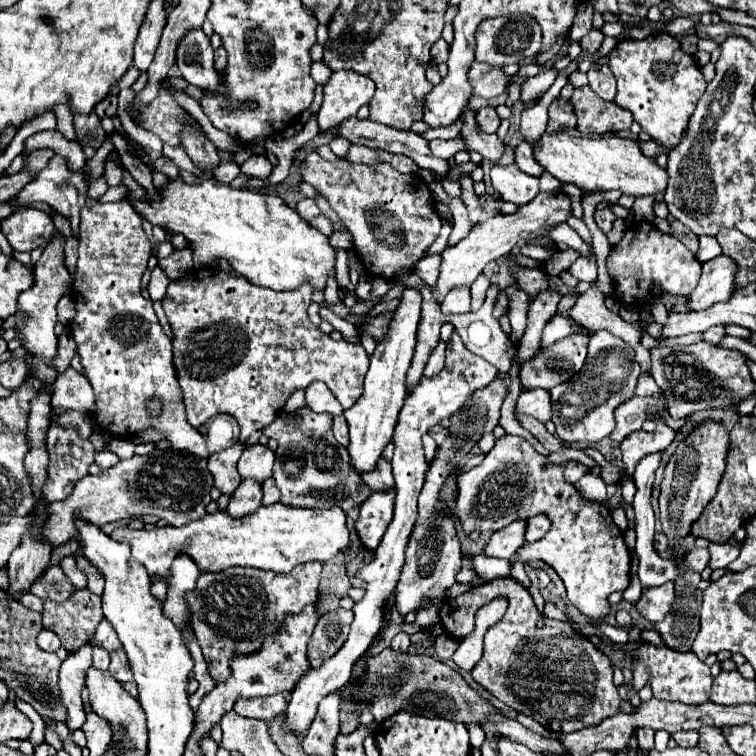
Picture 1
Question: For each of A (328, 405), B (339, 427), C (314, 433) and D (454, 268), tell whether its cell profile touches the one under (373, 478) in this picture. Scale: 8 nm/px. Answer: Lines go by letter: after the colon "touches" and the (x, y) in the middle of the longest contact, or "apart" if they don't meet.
A: apart
B: apart
C: touches (367, 484)
D: apart

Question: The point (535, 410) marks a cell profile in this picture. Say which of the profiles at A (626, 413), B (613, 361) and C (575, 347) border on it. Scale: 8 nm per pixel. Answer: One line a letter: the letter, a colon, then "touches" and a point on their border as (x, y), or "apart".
A: apart
B: touches (551, 404)
C: touches (536, 388)

